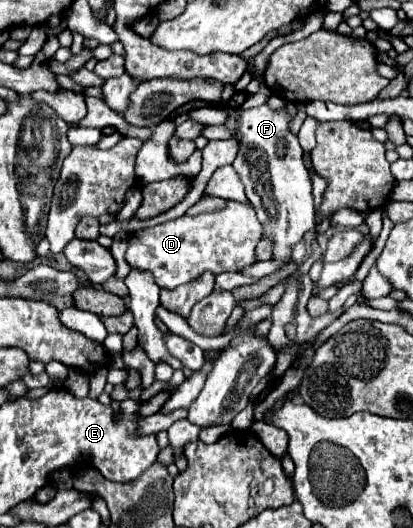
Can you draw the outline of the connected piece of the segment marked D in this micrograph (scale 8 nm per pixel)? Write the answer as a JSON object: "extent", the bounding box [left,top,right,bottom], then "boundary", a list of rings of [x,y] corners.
{"extent":[125,201,263,289],"boundary":[[[229,201],[229,205],[219,213],[205,213],[195,217],[183,215],[175,221],[131,233],[125,259],[131,267],[151,271],[159,287],[175,289],[201,275],[203,271],[219,275],[223,271],[239,271],[245,265],[255,263],[255,247],[261,235],[263,229],[257,221],[255,209]]]}

